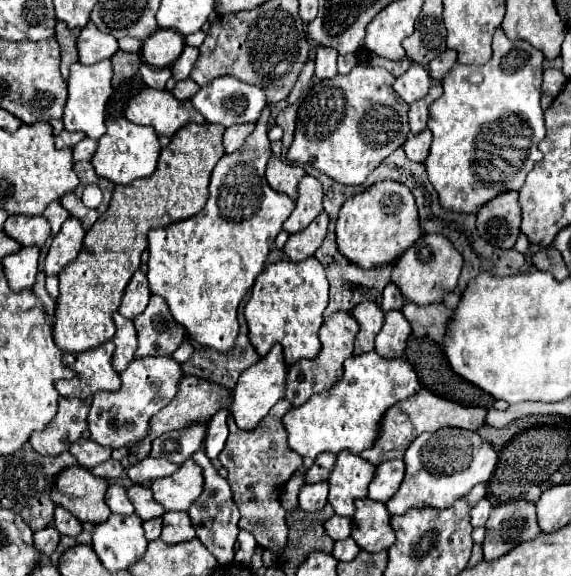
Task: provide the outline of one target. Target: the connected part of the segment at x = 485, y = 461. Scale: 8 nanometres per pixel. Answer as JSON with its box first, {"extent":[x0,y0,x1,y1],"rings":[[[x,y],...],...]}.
{"extent":[385,427,497,515],"rings":[[[443,427],[435,433],[419,435],[405,451],[405,479],[397,493],[385,503],[391,515],[403,515],[409,509],[447,509],[465,497],[475,485],[487,483],[497,465],[497,453],[475,431]]]}

